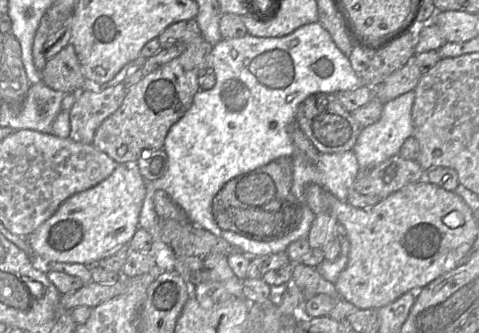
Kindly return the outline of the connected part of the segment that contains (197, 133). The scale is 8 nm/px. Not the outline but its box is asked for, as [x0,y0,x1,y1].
[139,22,361,272]

